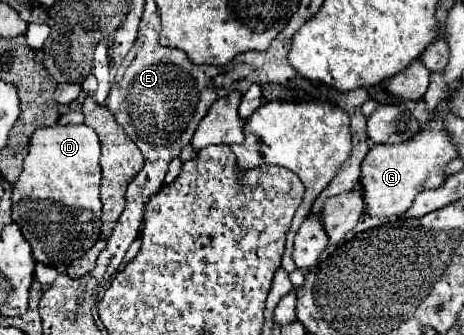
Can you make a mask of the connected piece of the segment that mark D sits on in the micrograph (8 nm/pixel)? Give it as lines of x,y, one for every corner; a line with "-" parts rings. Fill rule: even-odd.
48,126
38,128
28,144
24,170
18,178
18,190
24,196
48,202
46,234
28,240
36,262
54,266
64,272
78,256
82,256
100,234
100,142
92,128
80,126

